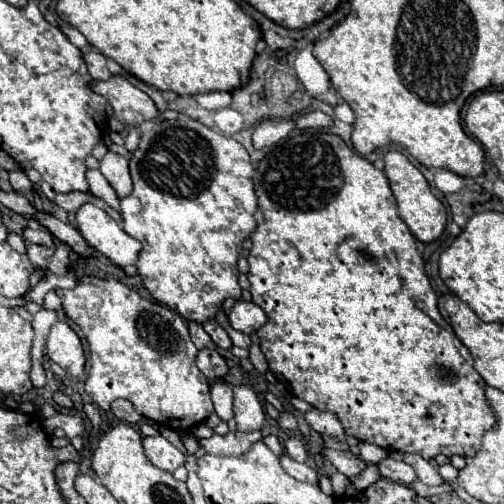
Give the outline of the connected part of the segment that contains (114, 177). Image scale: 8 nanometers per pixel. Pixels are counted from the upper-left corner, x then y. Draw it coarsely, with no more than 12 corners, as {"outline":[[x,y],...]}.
{"outline":[[108,151],[100,173],[120,199],[132,193],[128,159]]}

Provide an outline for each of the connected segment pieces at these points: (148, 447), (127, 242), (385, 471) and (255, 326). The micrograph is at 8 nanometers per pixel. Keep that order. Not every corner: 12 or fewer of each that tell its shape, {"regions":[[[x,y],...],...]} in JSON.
{"regions":[[[162,435],[144,437],[148,461],[164,471],[185,463],[185,455]],[[100,207],[76,211],[82,237],[118,267],[134,265],[140,243]],[[386,457],[376,463],[382,477],[410,485],[416,475],[410,465]],[[236,301],[228,317],[242,333],[258,331],[268,319],[252,301]]]}

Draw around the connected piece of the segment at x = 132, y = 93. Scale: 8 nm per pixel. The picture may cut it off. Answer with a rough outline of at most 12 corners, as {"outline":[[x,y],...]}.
{"outline":[[124,75],[90,81],[122,125],[158,115],[154,101]]}

